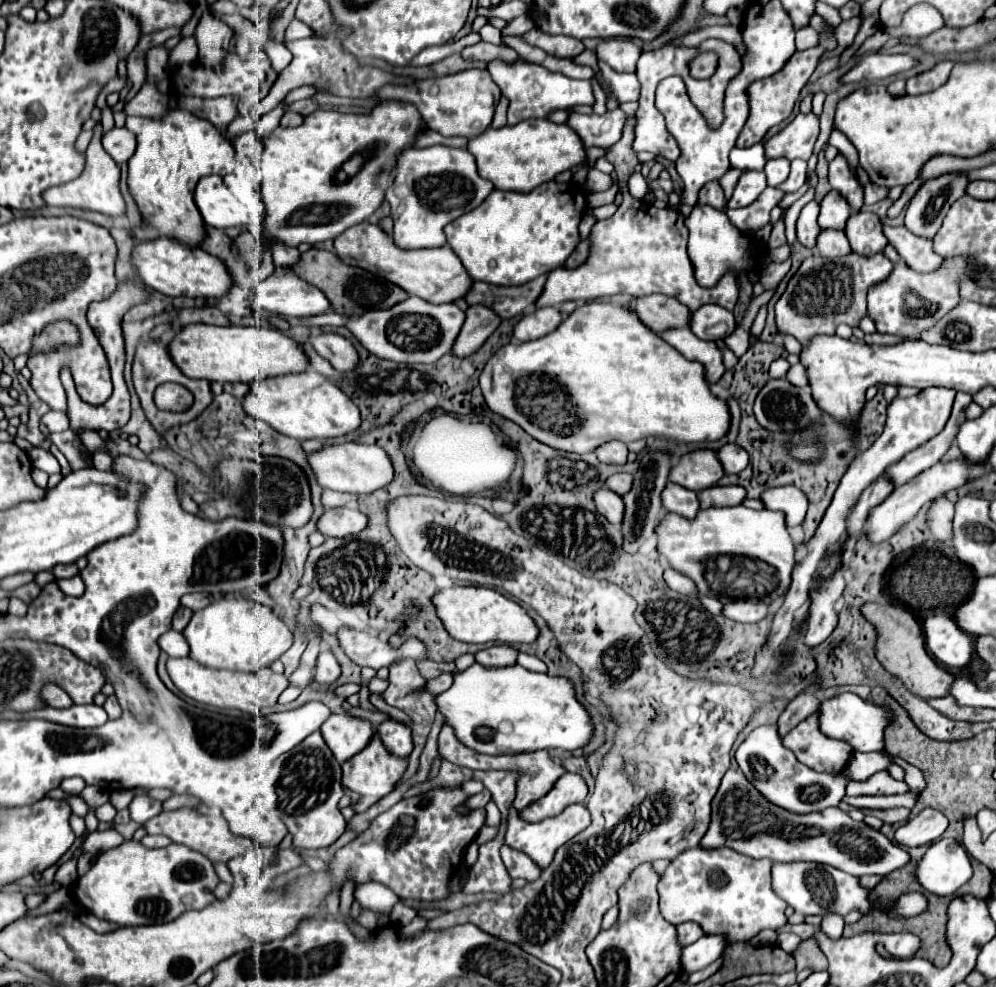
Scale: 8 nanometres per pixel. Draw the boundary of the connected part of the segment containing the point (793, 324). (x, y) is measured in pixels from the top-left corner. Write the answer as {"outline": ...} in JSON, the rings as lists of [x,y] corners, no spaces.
{"outline":[[[848,253],[836,259],[824,259],[820,255],[808,257],[792,275],[786,291],[776,303],[778,331],[794,335],[804,345],[814,335],[834,335],[834,329],[840,323],[856,327],[866,315],[866,287],[886,279],[892,269],[894,265],[884,253],[872,257]]]}

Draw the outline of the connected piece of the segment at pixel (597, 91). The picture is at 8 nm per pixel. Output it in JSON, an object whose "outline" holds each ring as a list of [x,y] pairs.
{"outline":[[[592,83],[592,91],[594,91],[594,105],[592,105],[592,109],[594,109],[596,115],[600,115],[600,113],[606,111],[606,95],[604,95],[600,83]]]}

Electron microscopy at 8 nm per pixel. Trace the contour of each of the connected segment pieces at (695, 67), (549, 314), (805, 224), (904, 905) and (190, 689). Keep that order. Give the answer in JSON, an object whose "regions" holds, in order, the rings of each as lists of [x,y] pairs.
{"regions":[[[[704,51],[704,53],[698,53],[698,55],[690,61],[690,73],[692,73],[696,79],[706,79],[706,77],[714,75],[716,65],[718,65],[716,53]]],[[[540,307],[530,315],[524,315],[516,325],[514,325],[514,337],[518,341],[532,341],[538,337],[544,337],[546,333],[552,333],[560,325],[562,317],[558,309],[554,307]]],[[[810,201],[802,207],[800,215],[798,215],[798,221],[796,221],[796,235],[798,235],[798,241],[810,249],[814,249],[814,243],[816,243],[816,237],[818,237],[818,203],[816,201]]],[[[906,893],[894,901],[894,911],[890,911],[890,915],[916,917],[924,909],[926,909],[926,897],[922,893]]],[[[190,657],[168,659],[166,663],[172,683],[190,699],[222,709],[238,709],[244,713],[258,715],[266,707],[274,707],[280,693],[290,685],[286,675],[278,675],[272,669],[260,669],[258,673],[238,673],[238,671],[216,671],[194,663]]]]}

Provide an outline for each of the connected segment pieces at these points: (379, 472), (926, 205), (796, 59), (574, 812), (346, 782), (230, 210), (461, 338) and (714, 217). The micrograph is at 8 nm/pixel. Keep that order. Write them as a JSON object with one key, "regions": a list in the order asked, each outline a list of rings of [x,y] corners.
{"regions":[[[[340,443],[340,445],[322,447],[308,455],[308,465],[314,471],[320,487],[356,493],[356,495],[372,493],[380,487],[386,487],[394,475],[388,455],[376,445],[362,445],[362,443]]],[[[966,171],[944,173],[920,185],[906,209],[906,227],[920,237],[932,239],[952,203],[966,195],[970,179]]],[[[826,25],[826,31],[824,31],[824,33],[818,33],[818,45],[816,45],[816,47],[806,49],[806,51],[796,51],[782,71],[778,71],[776,75],[758,79],[756,83],[750,85],[750,91],[748,91],[748,93],[750,93],[750,117],[748,117],[748,121],[746,121],[740,137],[738,137],[736,141],[736,147],[752,147],[754,143],[758,143],[758,141],[764,139],[764,135],[768,133],[770,127],[774,127],[774,125],[782,123],[784,119],[788,119],[788,115],[792,113],[794,103],[796,103],[802,87],[808,83],[810,75],[812,75],[814,69],[818,67],[820,57],[822,57],[826,51],[834,51],[836,45],[838,45],[838,43],[836,43],[834,35],[828,35],[828,25]]],[[[582,803],[570,805],[566,807],[564,813],[556,815],[556,817],[548,817],[540,823],[526,823],[524,819],[520,819],[515,809],[510,809],[510,819],[508,819],[508,831],[506,831],[506,845],[526,853],[540,869],[548,867],[556,849],[562,847],[566,841],[570,841],[574,835],[578,835],[580,831],[584,831],[590,825],[590,813]]],[[[374,735],[372,743],[370,743],[370,747],[366,747],[366,751],[360,751],[358,755],[354,755],[354,759],[350,759],[342,765],[342,785],[348,787],[350,791],[356,791],[362,795],[362,799],[356,805],[352,805],[354,813],[364,813],[376,801],[386,797],[396,787],[396,783],[402,779],[404,771],[406,771],[406,759],[394,759],[394,755],[390,755],[386,751],[386,747],[382,747],[382,741],[378,739],[378,735]]],[[[208,175],[198,181],[196,205],[206,221],[206,225],[216,229],[240,227],[248,221],[246,209],[234,197],[234,193],[224,185],[220,175]]],[[[470,305],[466,309],[466,321],[452,347],[452,353],[456,353],[458,357],[472,355],[498,329],[498,325],[500,317],[496,315],[494,309],[486,305]]],[[[696,203],[692,213],[686,217],[686,227],[690,231],[688,239],[688,255],[694,263],[694,271],[698,275],[698,283],[712,287],[714,281],[722,277],[722,271],[746,271],[750,265],[754,265],[756,255],[760,249],[764,249],[764,243],[758,239],[746,239],[728,219],[724,211],[718,211],[710,205]]]]}

